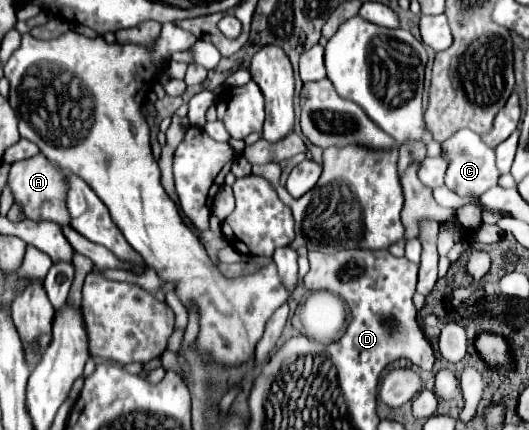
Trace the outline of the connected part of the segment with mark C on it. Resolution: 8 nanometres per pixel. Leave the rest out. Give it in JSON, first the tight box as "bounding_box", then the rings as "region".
{"bounding_box":[441,131,501,199],"region":[[[459,131],[451,139],[443,141],[441,147],[445,151],[445,159],[449,161],[445,185],[451,187],[457,195],[469,199],[473,195],[485,193],[489,187],[497,185],[497,179],[499,179],[501,173],[495,167],[495,153],[493,153],[493,149],[485,149],[485,145],[481,145],[481,137],[477,133]]]}

